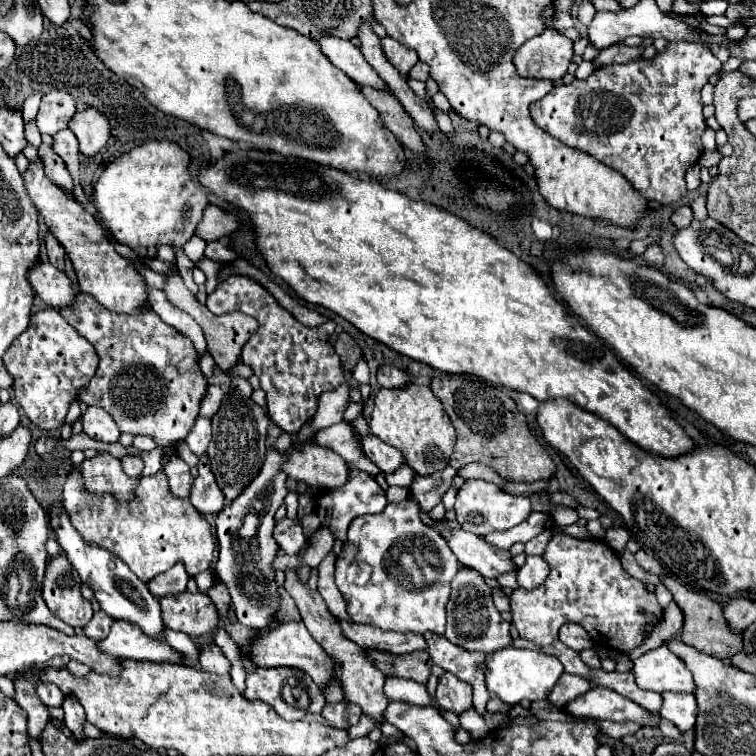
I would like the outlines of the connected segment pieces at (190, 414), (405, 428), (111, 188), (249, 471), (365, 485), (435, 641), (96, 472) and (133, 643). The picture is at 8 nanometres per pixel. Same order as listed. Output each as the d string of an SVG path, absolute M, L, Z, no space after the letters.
M78 294L74 302L66 308L60 308L60 314L68 324L72 324L92 346L100 358L98 370L92 376L90 384L78 392L78 400L88 406L100 406L116 420L120 432L130 434L148 434L160 448L170 448L176 442L184 440L198 416L200 400L206 392L206 378L200 372L198 356L192 346L192 340L180 334L174 326L164 324L160 316L150 308L142 308L138 316L126 316L102 308L90 294Z
M410 382L402 388L380 388L374 396L374 410L370 416L370 430L386 444L404 454L406 464L418 474L432 474L448 466L450 454L456 444L456 430L446 416L442 402L428 386Z
M150 140L114 158L92 190L102 224L110 228L110 232L118 242L130 248L150 248L160 244L184 246L194 236L194 230L202 220L202 210L208 206L206 188L194 180L190 164L192 156L170 140Z
M234 378L230 392L222 400L220 410L212 416L212 442L208 448L208 456L216 482L224 492L228 504L258 476L266 456L266 436L270 418L258 404L250 402L250 394L252 388L248 380Z
M350 470L350 476L348 476L348 482L342 486L342 488L332 488L332 490L320 490L316 496L314 496L314 508L316 508L316 514L320 518L320 524L326 526L334 540L340 540L340 542L346 542L346 530L348 530L348 524L356 518L356 516L362 516L362 514L376 514L376 512L382 512L384 506L386 506L386 496L384 496L384 490L378 486L378 482L362 472L362 470Z
M426 632L424 640L428 644L426 652L430 654L434 664L456 674L460 680L466 680L468 684L472 684L472 688L474 688L474 710L484 716L486 714L486 702L490 696L488 696L486 682L484 682L484 674L478 670L478 664L482 664L486 660L486 654L466 652L464 648L450 644L444 636L438 636L434 632Z
M98 454L80 464L86 488L94 492L112 492L118 502L130 502L134 498L136 480L126 476L118 458L110 454Z
M115 620L106 640L98 642L98 648L140 662L184 662L184 654L174 650L166 640L150 640L142 636L140 628L123 620Z

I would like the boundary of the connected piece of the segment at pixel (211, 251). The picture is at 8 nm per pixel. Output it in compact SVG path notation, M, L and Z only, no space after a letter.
M220 241L207 243L204 256L220 263L231 262L234 259L239 258L238 254L234 252L234 250L223 246Z

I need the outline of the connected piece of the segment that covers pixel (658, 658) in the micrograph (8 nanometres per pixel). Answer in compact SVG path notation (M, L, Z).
M668 646L648 650L640 658L632 660L632 674L642 690L654 692L690 692L694 694L694 680L686 664Z

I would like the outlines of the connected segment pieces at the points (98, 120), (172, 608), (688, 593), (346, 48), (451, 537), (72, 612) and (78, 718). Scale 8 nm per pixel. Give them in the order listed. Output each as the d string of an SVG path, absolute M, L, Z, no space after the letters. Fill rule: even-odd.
M86 108L76 112L68 126L72 128L72 132L80 142L80 152L88 156L100 152L110 138L110 122L96 108Z
M184 592L160 598L162 620L168 628L188 636L202 636L218 626L218 610L202 592Z
M660 576L662 584L672 592L674 602L680 606L682 614L684 614L684 626L682 626L682 642L686 642L688 646L694 646L700 652L706 652L714 658L720 660L728 660L732 654L736 654L742 648L742 636L734 636L726 626L726 620L722 616L722 608L720 604L716 604L714 600L710 600L706 594L696 594L692 590L688 590L686 586L682 586L678 580L668 578L668 576Z
M324 36L318 40L318 44L322 52L328 56L328 60L360 86L372 86L390 92L388 84L378 76L378 72L374 72L374 68L370 68L360 48L356 48L352 42L336 36Z
M434 526L434 530L438 530L448 540L460 564L478 570L484 578L498 578L508 572L518 572L508 550L496 548L488 544L484 538L464 530L448 530L438 526Z
M64 554L48 560L42 596L48 608L66 624L76 628L76 632L80 632L94 614L92 604L80 592L80 578Z
M64 696L62 710L64 710L64 722L74 732L76 740L84 740L86 736L82 732L82 724L84 724L86 716L84 716L84 710L80 708L80 704L74 700L74 696Z

